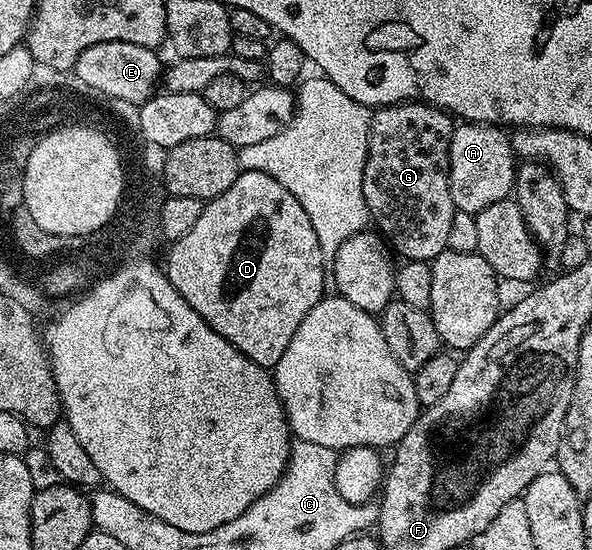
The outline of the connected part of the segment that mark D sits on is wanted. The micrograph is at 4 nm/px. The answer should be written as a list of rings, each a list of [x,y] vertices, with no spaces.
[[[247,169],[238,173],[235,183],[231,183],[231,187],[227,187],[227,191],[223,191],[223,195],[212,197],[210,201],[202,204],[201,214],[195,227],[191,227],[191,231],[187,231],[187,235],[183,235],[183,239],[172,242],[168,248],[169,258],[163,262],[163,268],[165,276],[173,284],[175,291],[179,291],[179,295],[183,295],[183,299],[187,299],[187,303],[191,303],[191,307],[195,307],[195,311],[199,311],[202,319],[219,335],[223,335],[223,339],[227,339],[227,343],[231,343],[243,355],[247,355],[247,359],[251,359],[256,365],[274,367],[279,363],[283,353],[287,350],[287,345],[291,343],[295,331],[299,330],[299,325],[303,323],[303,319],[307,318],[307,313],[327,293],[325,290],[327,259],[321,254],[319,239],[315,235],[315,227],[311,227],[311,219],[307,219],[307,211],[303,211],[299,199],[295,199],[295,195],[291,195],[291,191],[287,191],[287,187],[283,187],[283,183],[279,183],[279,179],[271,179],[271,175],[267,175],[263,171]]]

